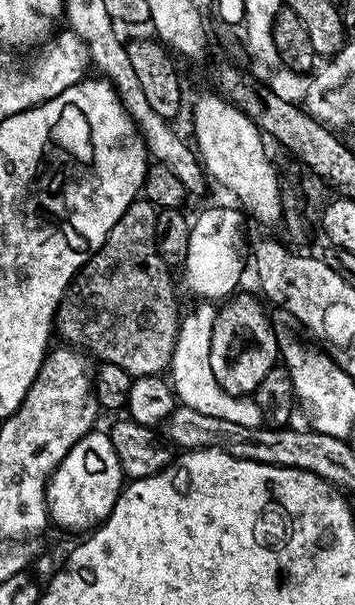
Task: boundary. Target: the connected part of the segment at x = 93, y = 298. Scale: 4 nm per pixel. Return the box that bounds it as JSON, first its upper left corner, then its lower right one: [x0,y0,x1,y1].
[54,197,182,377]

